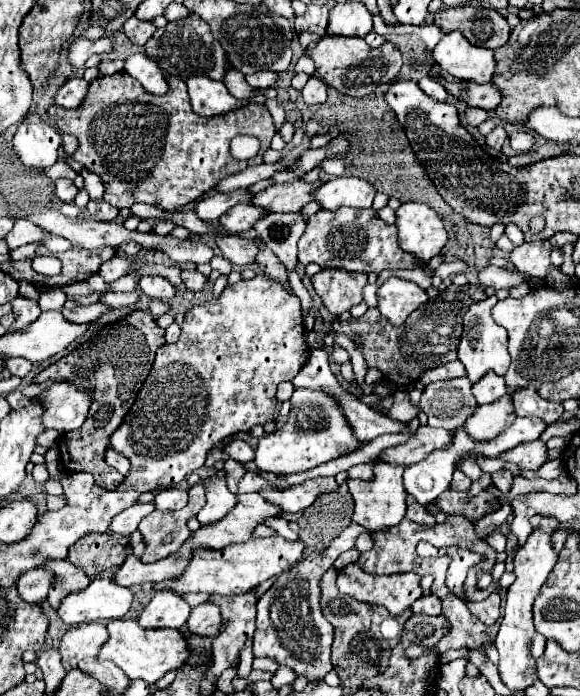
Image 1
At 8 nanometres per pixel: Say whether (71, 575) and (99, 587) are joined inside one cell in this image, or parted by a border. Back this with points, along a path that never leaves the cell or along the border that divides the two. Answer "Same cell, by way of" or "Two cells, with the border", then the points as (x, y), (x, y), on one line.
Two cells, with the border (56, 610), (59, 608), (60, 600), (64, 599), (64, 596), (67, 596), (68, 592), (78, 591), (87, 588), (88, 584), (91, 583), (92, 578)

